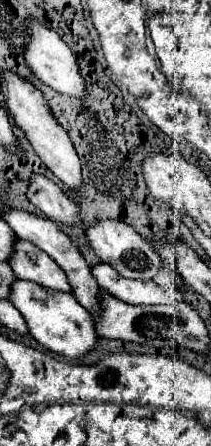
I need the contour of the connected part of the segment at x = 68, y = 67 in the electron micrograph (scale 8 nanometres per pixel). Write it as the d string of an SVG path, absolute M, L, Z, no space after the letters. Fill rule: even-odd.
M32 22L28 26L28 44L24 46L24 58L28 62L28 66L32 68L32 72L50 88L54 88L56 92L70 96L70 98L78 98L84 100L86 98L86 82L80 76L80 68L78 62L72 54L72 50L66 46L66 42L50 28L46 28L40 22Z

